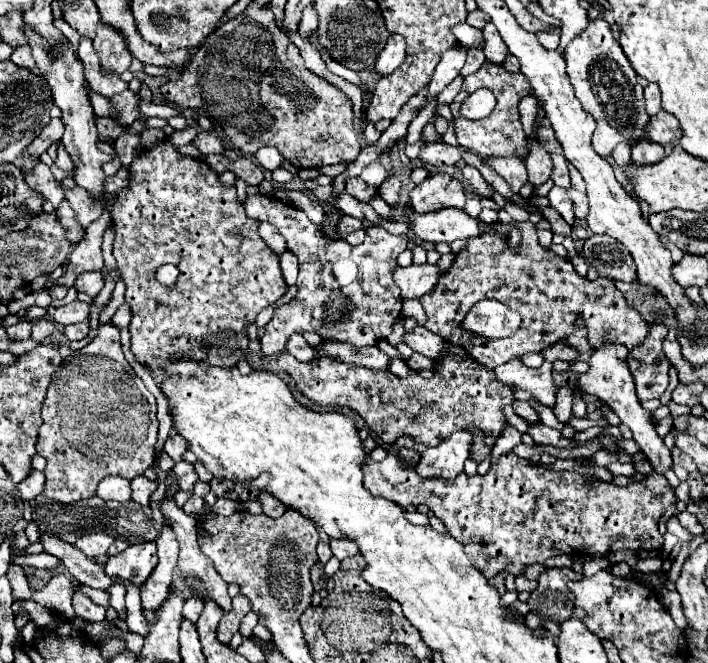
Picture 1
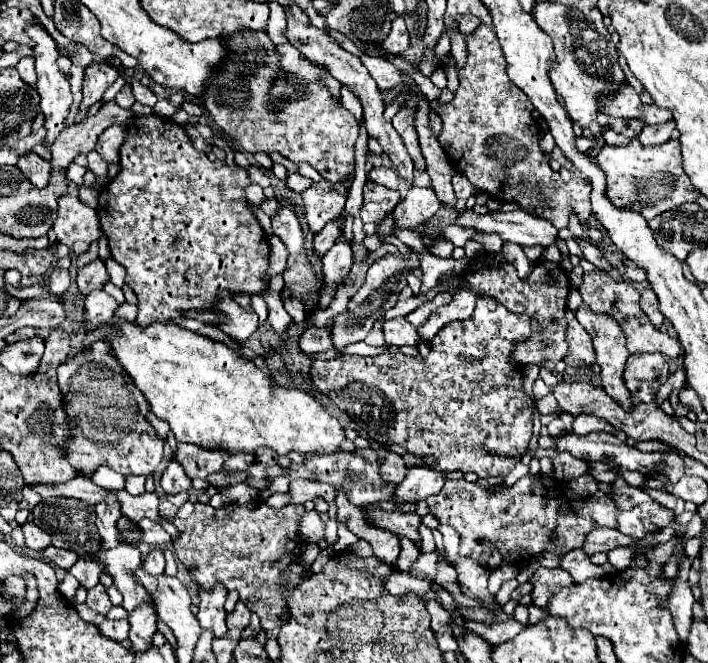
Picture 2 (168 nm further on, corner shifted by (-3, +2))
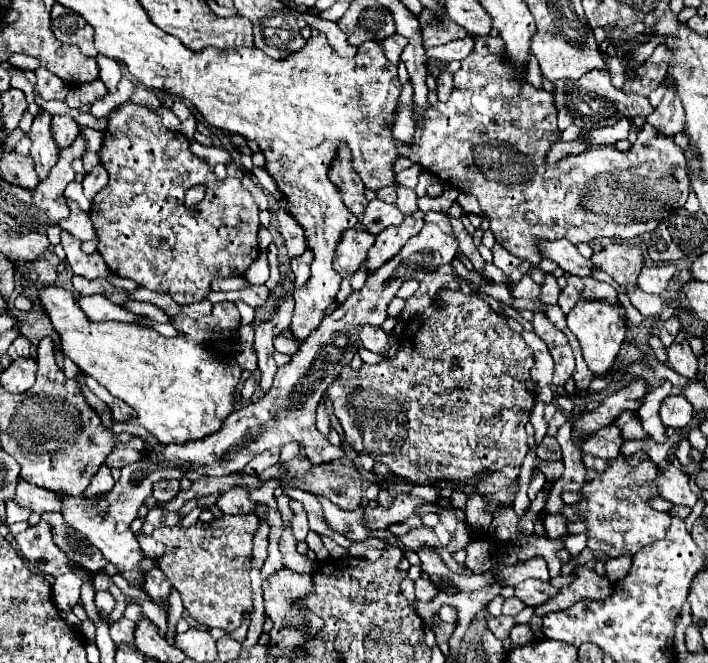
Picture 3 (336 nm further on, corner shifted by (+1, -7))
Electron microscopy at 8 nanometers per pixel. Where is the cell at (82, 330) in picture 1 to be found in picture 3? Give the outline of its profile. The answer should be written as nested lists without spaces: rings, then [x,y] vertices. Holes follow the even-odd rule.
[[[91,295],[91,297],[81,297],[79,299],[79,305],[81,309],[85,311],[85,315],[91,319],[91,321],[121,321],[121,323],[135,323],[139,327],[147,327],[147,329],[155,329],[159,331],[161,335],[179,335],[175,331],[175,327],[167,325],[167,323],[157,323],[149,317],[143,317],[143,315],[135,315],[131,311],[127,311],[125,307],[121,305],[115,305],[113,301],[109,301],[105,295]]]

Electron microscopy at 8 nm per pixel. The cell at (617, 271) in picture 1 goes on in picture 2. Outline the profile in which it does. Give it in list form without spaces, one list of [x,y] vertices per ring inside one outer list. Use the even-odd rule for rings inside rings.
[[[623,260],[623,266],[625,266],[625,276],[629,282],[645,282],[645,272],[637,268],[631,260]]]

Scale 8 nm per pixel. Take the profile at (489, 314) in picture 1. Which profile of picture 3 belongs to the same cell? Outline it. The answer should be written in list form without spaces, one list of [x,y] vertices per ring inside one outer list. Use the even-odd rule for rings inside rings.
[[[441,287],[437,291],[437,307],[427,307],[423,313],[417,313],[415,317],[411,317],[409,321],[405,321],[403,327],[403,335],[411,335],[411,339],[403,339],[401,341],[401,349],[397,353],[395,359],[381,359],[375,365],[363,365],[359,371],[351,369],[349,365],[339,373],[339,377],[331,383],[331,387],[327,389],[327,397],[333,403],[333,413],[339,419],[343,431],[345,431],[345,441],[357,451],[357,453],[367,453],[371,455],[375,461],[385,463],[395,475],[401,475],[405,479],[409,479],[411,483],[433,483],[439,479],[453,479],[453,481],[461,481],[467,477],[477,475],[481,469],[489,469],[493,471],[493,475],[489,475],[487,481],[483,481],[483,493],[493,493],[499,491],[503,485],[507,485],[509,481],[519,477],[519,467],[529,451],[527,447],[527,433],[525,433],[525,425],[529,421],[531,409],[535,405],[535,385],[531,381],[531,367],[535,365],[533,359],[533,351],[531,347],[523,341],[523,337],[513,331],[507,321],[497,315],[487,303],[483,303],[477,295],[473,293],[463,293],[461,289],[447,289]]]

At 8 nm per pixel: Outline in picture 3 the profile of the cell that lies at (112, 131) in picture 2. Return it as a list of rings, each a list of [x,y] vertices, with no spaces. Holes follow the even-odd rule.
[[[97,165],[91,173],[85,175],[83,179],[83,193],[87,199],[95,197],[95,191],[99,191],[101,187],[107,185],[107,171],[103,165]]]

